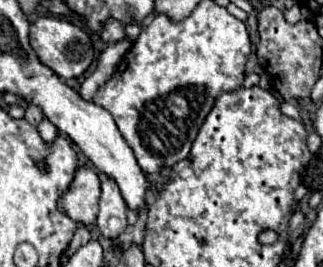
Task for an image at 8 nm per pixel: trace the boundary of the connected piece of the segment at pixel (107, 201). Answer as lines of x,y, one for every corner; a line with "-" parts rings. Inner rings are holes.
105,180
101,184
101,198
99,198
99,214
97,214
97,228
105,238
117,238
127,226
127,204
119,192
115,180

